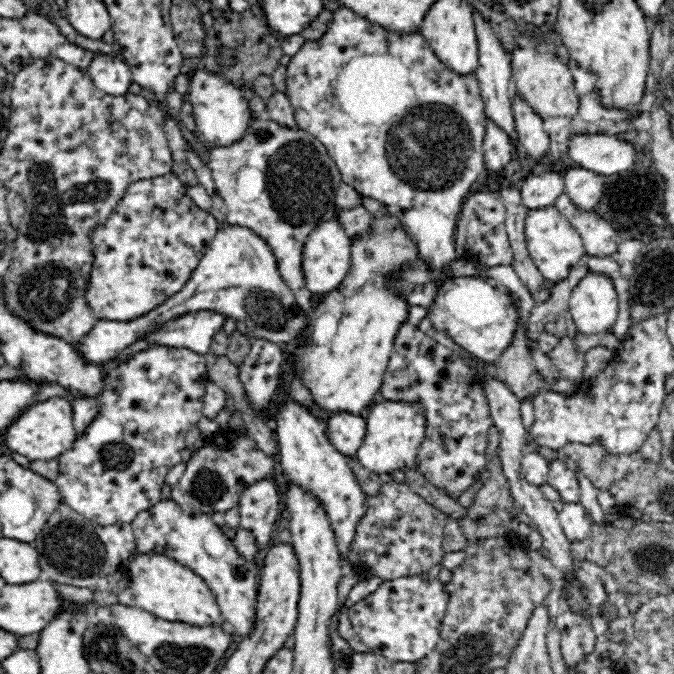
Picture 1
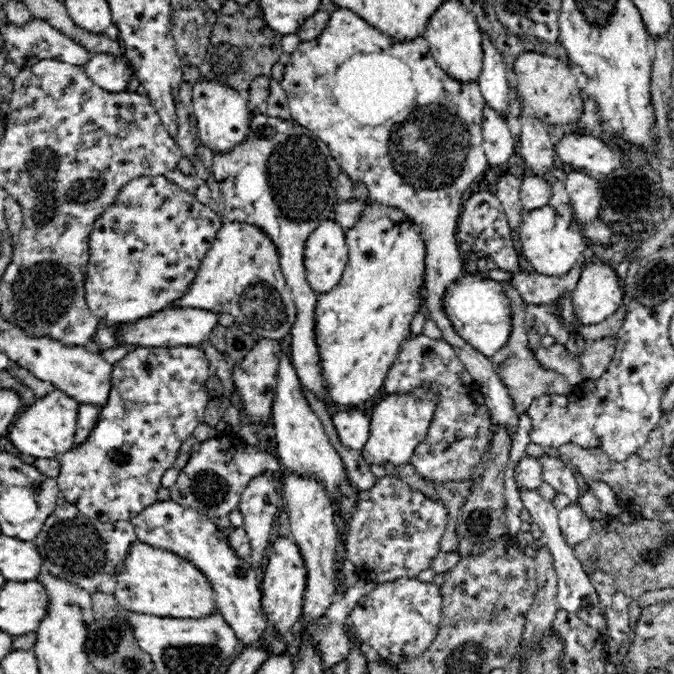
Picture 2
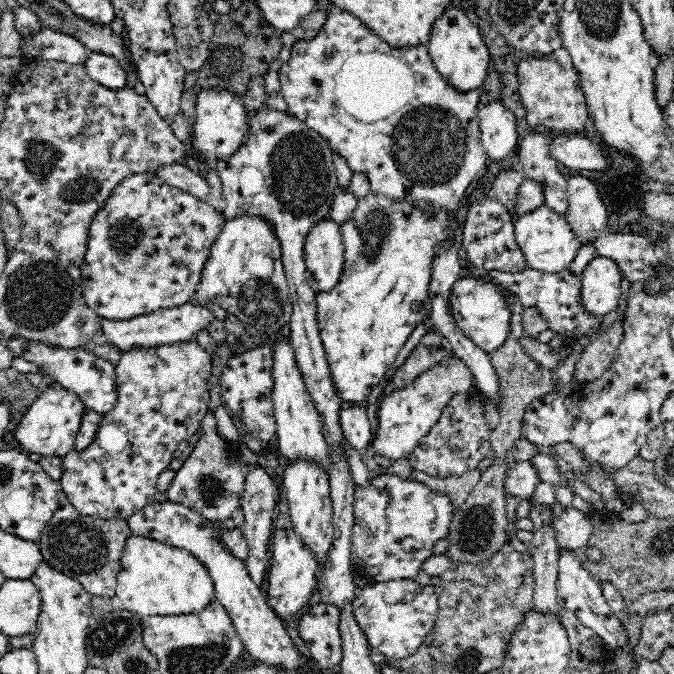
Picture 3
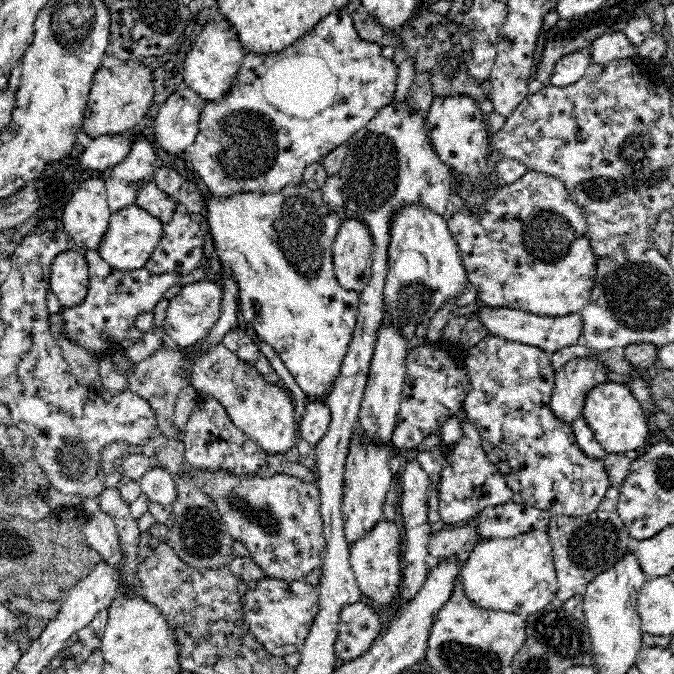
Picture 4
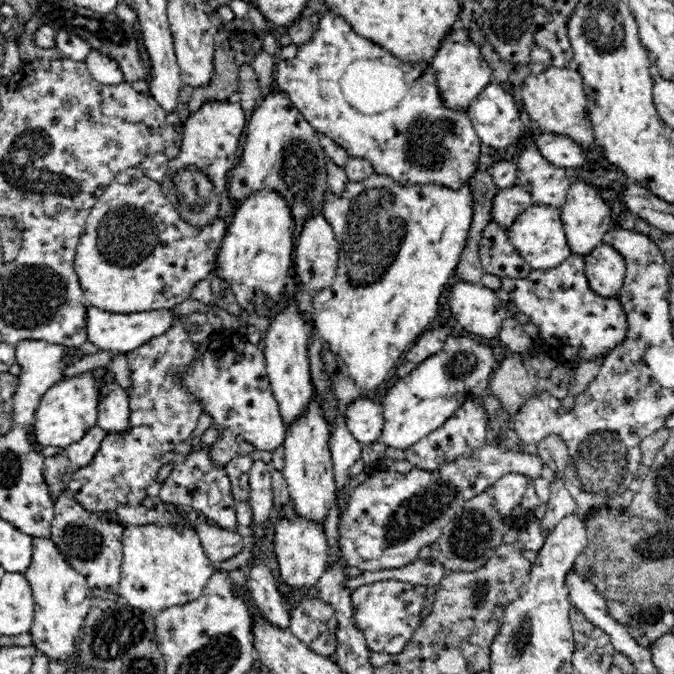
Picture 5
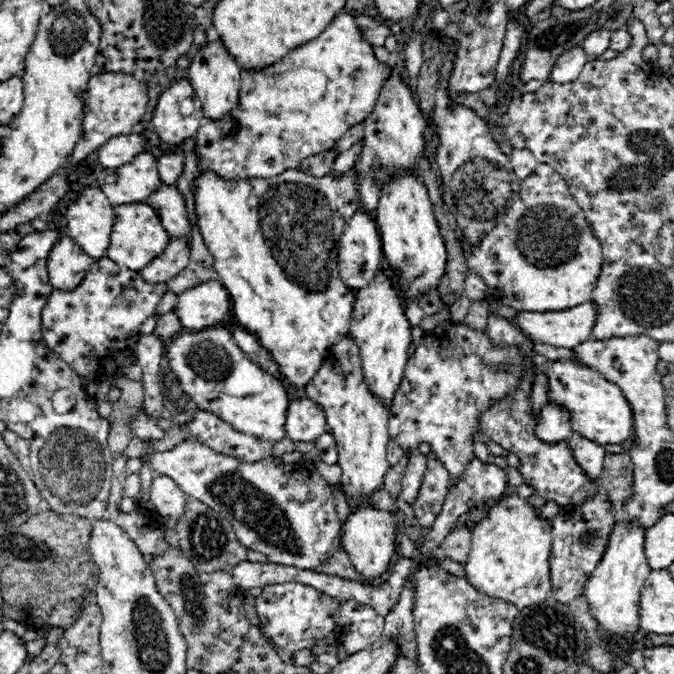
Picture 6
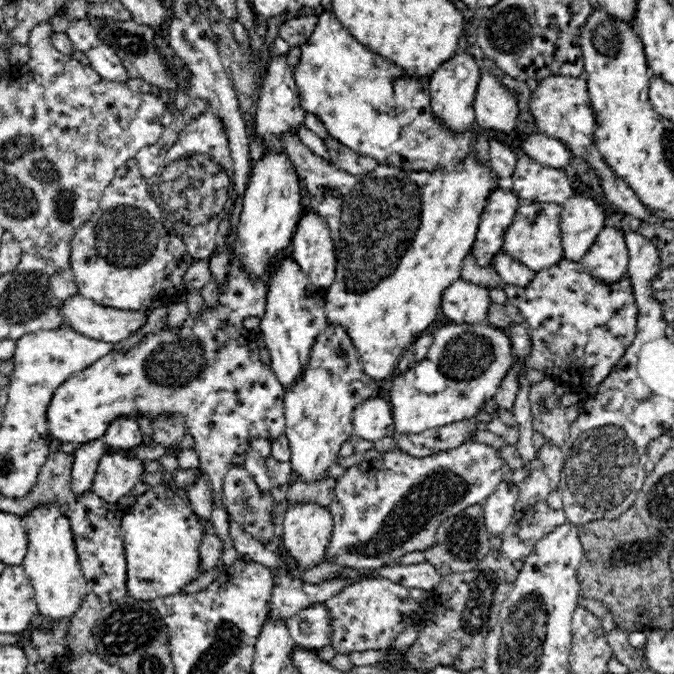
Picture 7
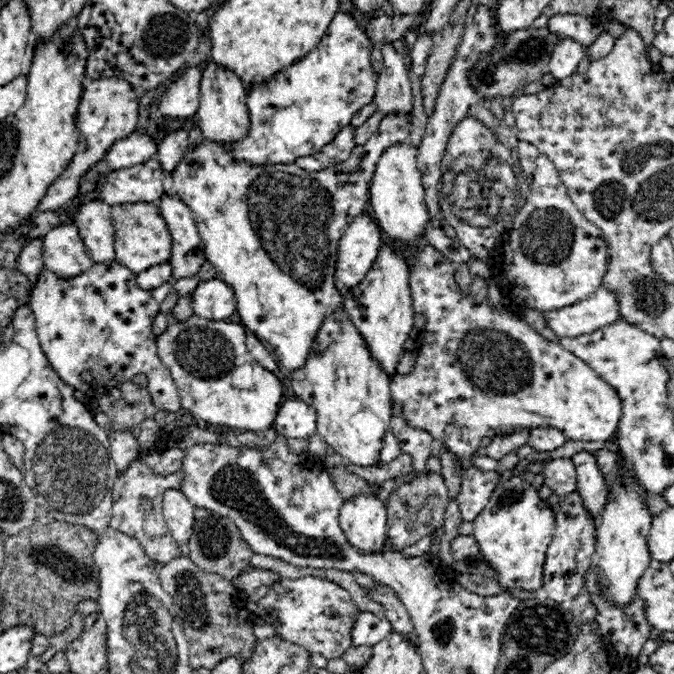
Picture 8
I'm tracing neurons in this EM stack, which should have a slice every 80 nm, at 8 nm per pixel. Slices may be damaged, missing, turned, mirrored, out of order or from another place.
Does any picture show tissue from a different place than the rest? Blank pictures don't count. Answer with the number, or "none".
none

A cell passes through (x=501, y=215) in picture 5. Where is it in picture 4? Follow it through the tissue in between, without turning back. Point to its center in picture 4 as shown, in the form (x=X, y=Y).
(x=148, y=198)

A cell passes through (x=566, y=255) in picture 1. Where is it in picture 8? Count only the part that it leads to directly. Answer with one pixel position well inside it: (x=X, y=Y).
(x=141, y=239)

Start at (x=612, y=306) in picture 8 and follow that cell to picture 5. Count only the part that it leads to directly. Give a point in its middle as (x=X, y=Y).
(x=116, y=333)

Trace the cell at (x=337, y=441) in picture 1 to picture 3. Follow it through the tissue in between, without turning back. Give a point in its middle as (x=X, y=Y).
(x=354, y=420)

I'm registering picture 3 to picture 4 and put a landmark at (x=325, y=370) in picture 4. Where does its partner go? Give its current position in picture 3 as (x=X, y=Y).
(x=348, y=370)

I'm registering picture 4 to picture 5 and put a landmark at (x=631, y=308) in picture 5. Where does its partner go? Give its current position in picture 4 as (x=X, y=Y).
(x=42, y=308)

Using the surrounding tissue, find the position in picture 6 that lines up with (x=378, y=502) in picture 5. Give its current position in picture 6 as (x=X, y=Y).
(x=295, y=502)

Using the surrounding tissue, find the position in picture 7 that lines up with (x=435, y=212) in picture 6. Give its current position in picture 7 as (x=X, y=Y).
(x=238, y=212)

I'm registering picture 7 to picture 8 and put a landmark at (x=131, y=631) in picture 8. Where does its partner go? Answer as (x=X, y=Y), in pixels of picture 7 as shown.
(x=542, y=631)

